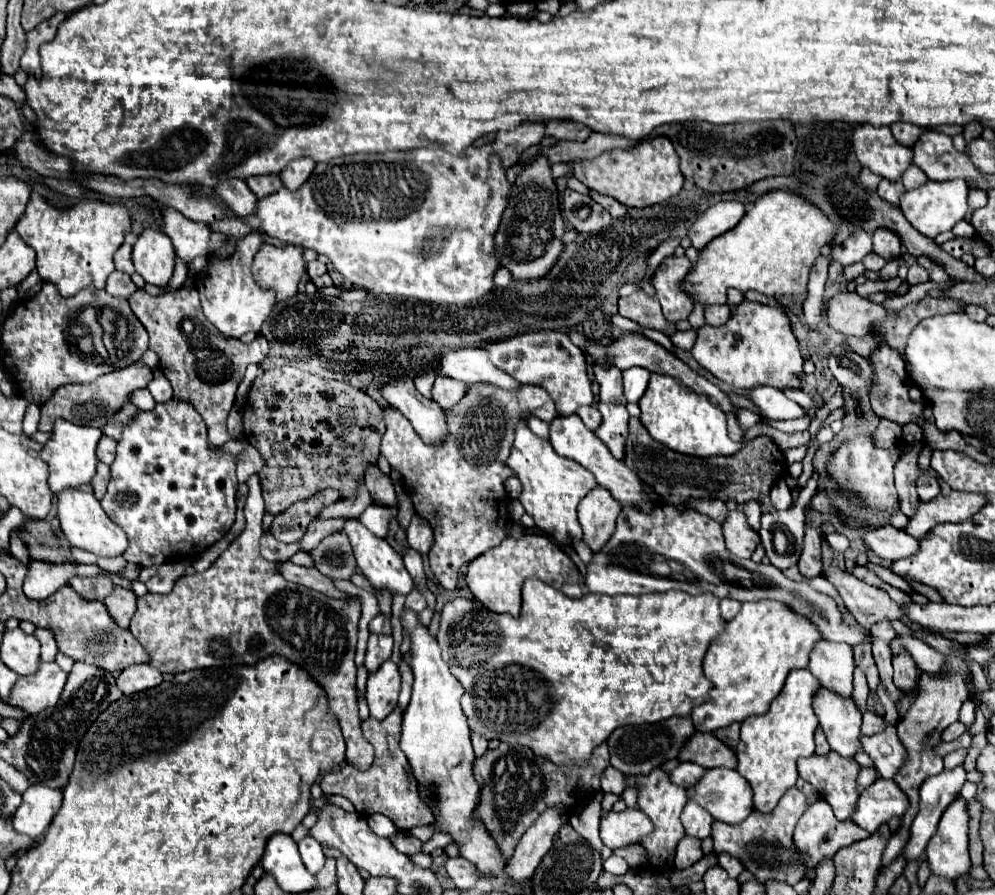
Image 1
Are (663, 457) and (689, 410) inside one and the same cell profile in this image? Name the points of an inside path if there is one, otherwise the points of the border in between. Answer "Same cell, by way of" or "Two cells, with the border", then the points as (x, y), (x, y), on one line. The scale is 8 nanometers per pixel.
Two cells, with the border (640, 418), (651, 438), (661, 442), (667, 448), (691, 456), (713, 457), (732, 456), (742, 447), (740, 443), (734, 442), (728, 436), (726, 415)

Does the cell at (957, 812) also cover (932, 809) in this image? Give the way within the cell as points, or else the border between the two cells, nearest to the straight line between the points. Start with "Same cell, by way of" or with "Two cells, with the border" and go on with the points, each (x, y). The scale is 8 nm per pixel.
Two cells, with the border (925, 857), (927, 844), (935, 835), (943, 812), (959, 796)

